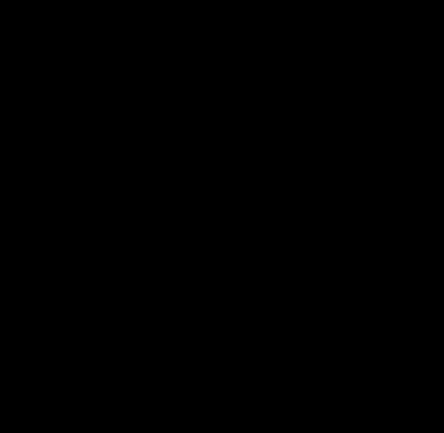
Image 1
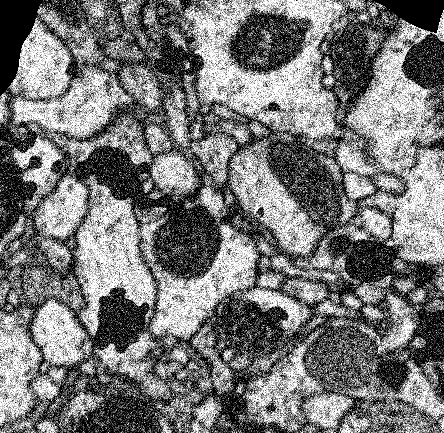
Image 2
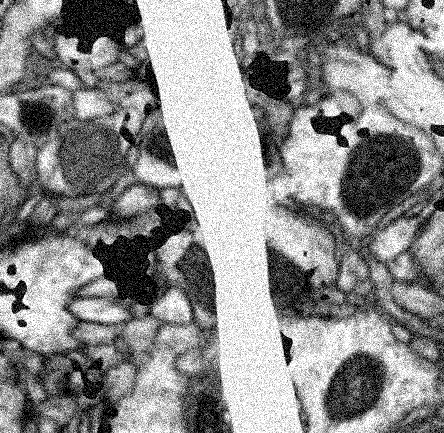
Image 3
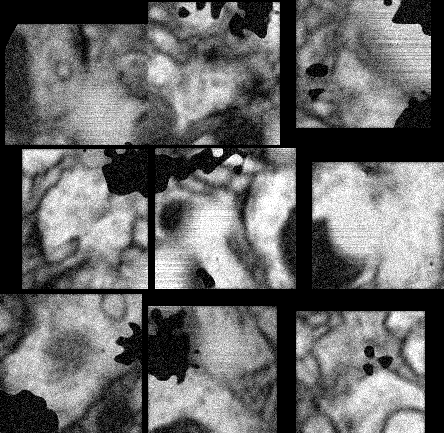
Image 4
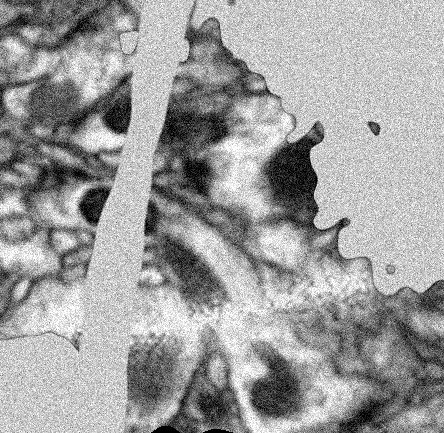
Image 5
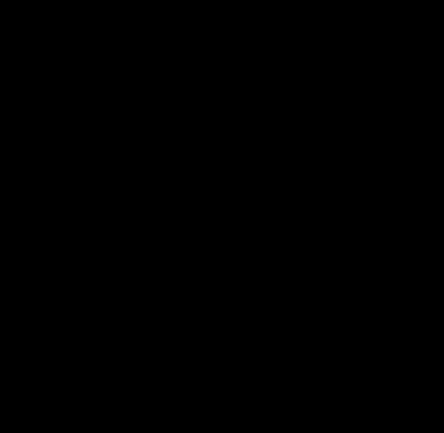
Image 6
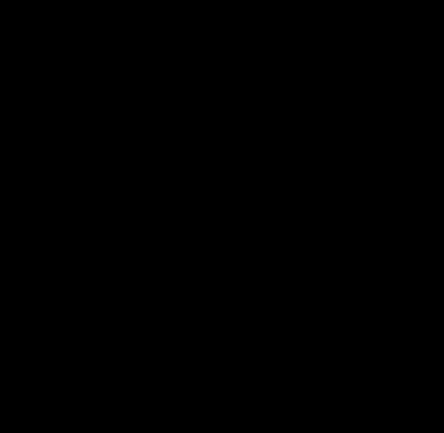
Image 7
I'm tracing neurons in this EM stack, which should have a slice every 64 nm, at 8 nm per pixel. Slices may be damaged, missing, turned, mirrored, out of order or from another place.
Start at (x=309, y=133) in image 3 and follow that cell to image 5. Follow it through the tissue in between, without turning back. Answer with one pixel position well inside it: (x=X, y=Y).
(x=282, y=164)

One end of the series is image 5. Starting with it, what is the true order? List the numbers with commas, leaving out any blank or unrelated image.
5, 4, 2, 3

